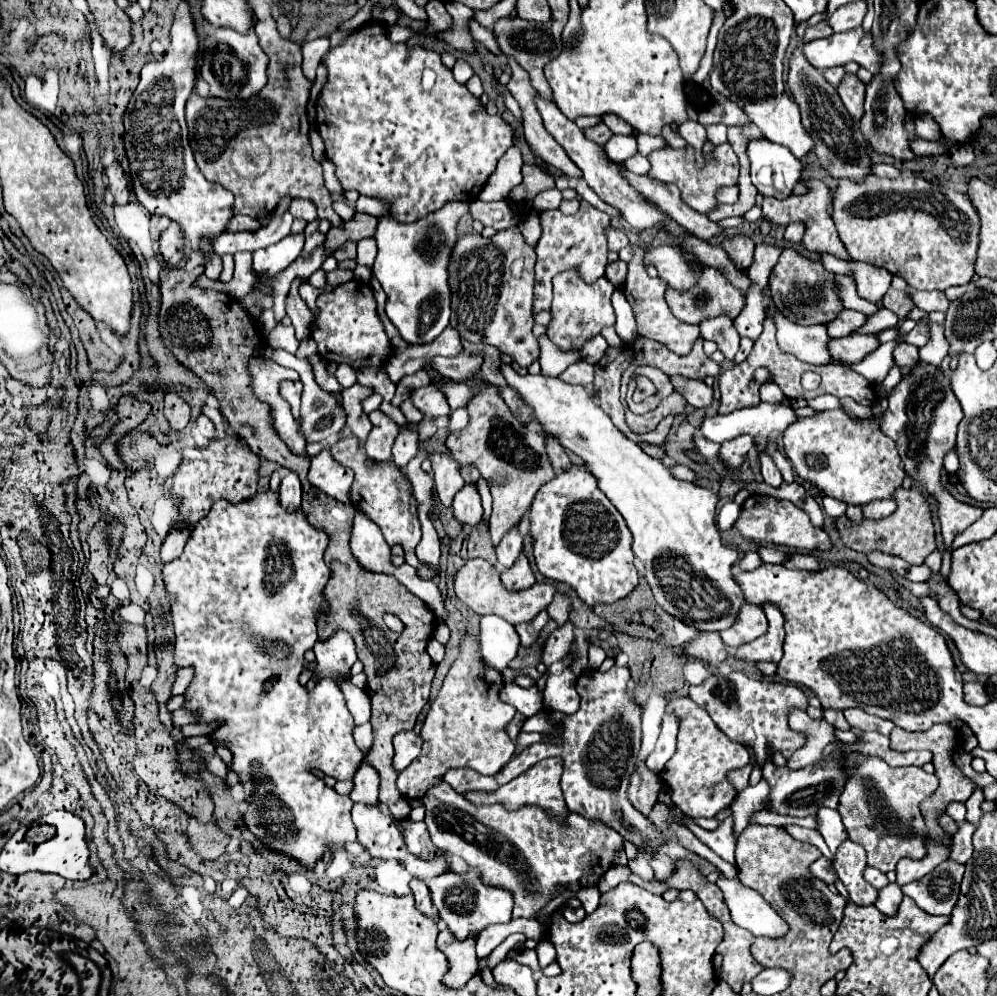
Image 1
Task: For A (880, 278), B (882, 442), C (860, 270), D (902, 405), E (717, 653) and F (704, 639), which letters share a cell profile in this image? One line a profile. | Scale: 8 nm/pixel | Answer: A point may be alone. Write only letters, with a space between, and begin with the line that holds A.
A C
B
D
E F

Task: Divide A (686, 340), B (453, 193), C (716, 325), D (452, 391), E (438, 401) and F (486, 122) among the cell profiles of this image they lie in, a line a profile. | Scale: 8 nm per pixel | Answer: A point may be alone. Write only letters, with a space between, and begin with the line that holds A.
A
B F
C
D
E

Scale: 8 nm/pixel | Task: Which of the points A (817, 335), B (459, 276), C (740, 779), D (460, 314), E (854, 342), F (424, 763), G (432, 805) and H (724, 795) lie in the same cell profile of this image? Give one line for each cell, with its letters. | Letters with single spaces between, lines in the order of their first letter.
A
B D
C
E
F
G
H

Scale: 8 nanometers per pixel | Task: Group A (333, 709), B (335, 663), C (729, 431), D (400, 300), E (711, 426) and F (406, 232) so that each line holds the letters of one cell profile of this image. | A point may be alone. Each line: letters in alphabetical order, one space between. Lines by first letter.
A
B
C E
D F

